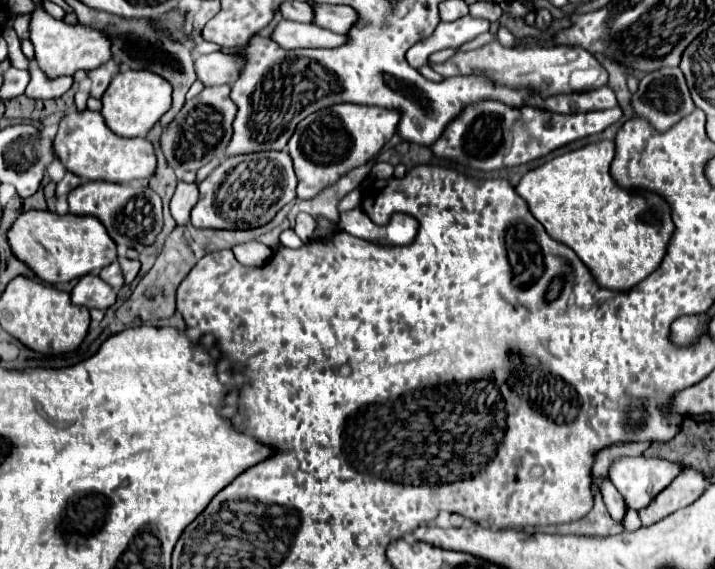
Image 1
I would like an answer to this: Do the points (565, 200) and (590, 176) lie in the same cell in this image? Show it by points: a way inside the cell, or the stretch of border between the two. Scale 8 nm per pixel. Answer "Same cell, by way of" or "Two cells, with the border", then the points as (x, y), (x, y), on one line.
Same cell, by way of (573, 199)

